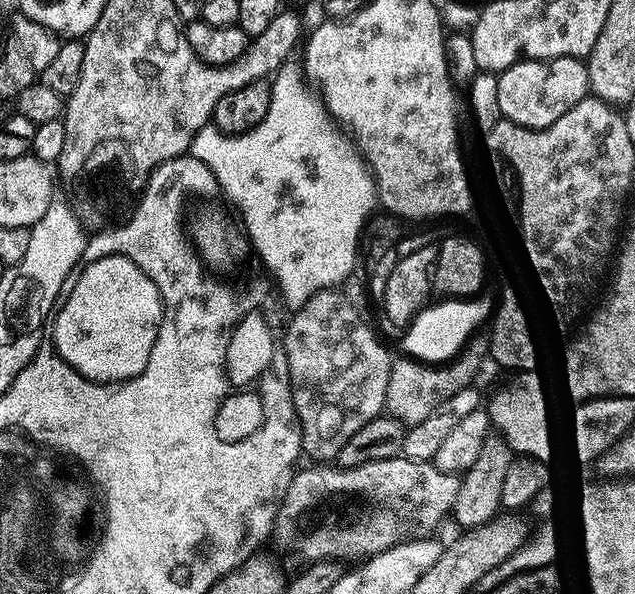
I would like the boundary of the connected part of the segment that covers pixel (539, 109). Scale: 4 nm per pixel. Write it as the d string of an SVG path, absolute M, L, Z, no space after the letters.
M579 58L522 60L500 71L497 83L502 119L530 126L532 130L542 130L555 124L563 112L571 112L571 108L590 93L589 68Z

